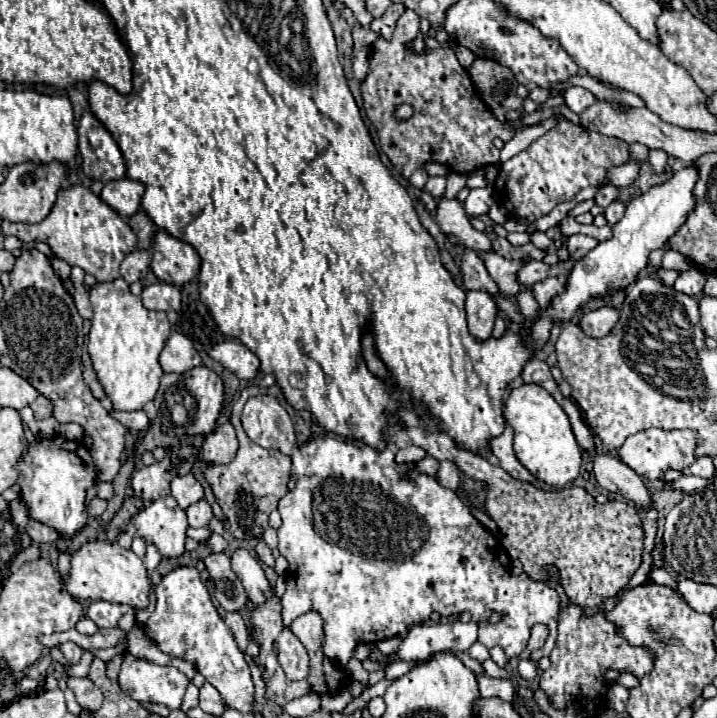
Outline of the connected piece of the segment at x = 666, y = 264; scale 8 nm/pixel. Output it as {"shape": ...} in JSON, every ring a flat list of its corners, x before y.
{"shape":[[667,250,665,256,663,256,663,268,667,270,677,270,677,272,683,272,683,270,689,270,693,264,689,262,689,258,685,258,681,252,675,252,675,250]]}

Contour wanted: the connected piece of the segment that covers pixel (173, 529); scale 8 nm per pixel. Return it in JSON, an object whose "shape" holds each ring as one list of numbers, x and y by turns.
{"shape":[[173,496,155,500,135,516,137,534,157,546,163,558,177,558,185,552,187,516]]}

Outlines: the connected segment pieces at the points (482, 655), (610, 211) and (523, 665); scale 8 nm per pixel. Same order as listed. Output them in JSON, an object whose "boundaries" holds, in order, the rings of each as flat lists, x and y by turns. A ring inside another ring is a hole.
{"boundaries":[[[475,642,475,644,467,650,467,654,469,654,471,658,479,660,479,662,485,662,485,660,491,658,491,656,489,656,489,650,487,650,483,644,479,644,479,642]],[[621,200,611,202,611,204,605,208,605,218,607,218,609,226,613,226,615,222,619,222,621,216,623,216,623,212,625,212,625,204,623,204]],[[519,660,517,672,523,680,533,680,537,676,537,664,533,660]]]}

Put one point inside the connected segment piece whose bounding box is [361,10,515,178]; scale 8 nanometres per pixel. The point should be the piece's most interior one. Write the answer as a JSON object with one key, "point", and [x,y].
{"point":[450,125]}

